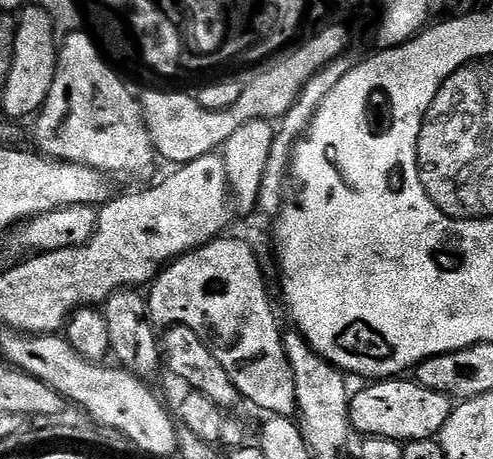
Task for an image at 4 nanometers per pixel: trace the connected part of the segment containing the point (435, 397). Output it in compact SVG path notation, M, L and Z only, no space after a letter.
M388 378L351 396L351 426L360 437L380 436L400 442L438 437L451 417L452 397L416 384L411 378Z

